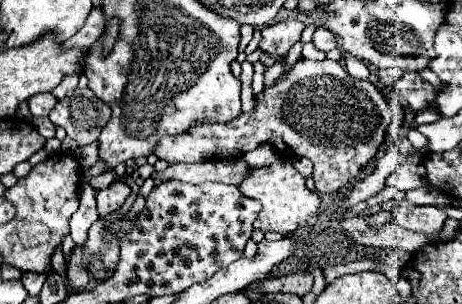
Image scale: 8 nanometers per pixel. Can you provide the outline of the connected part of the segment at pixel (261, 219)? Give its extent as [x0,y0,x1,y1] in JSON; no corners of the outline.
[239,159,321,235]

